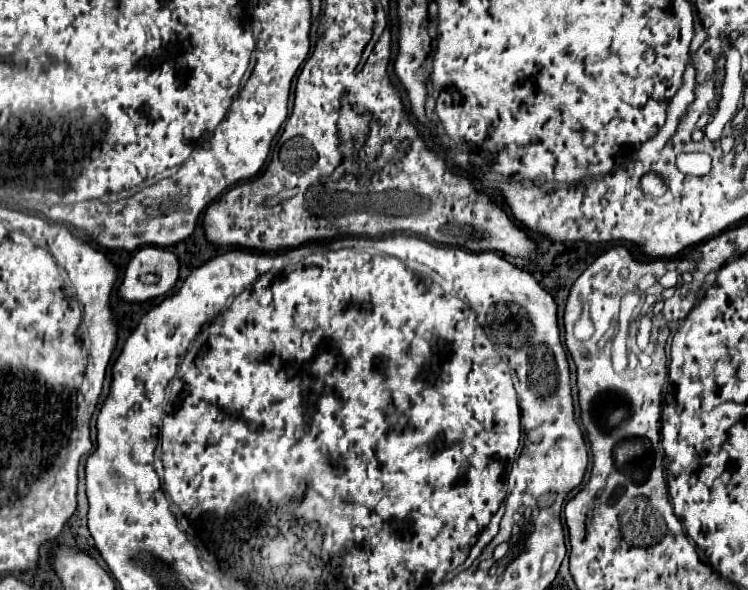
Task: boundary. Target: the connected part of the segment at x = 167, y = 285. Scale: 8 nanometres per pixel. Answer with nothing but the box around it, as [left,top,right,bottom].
[117,246,179,302]

